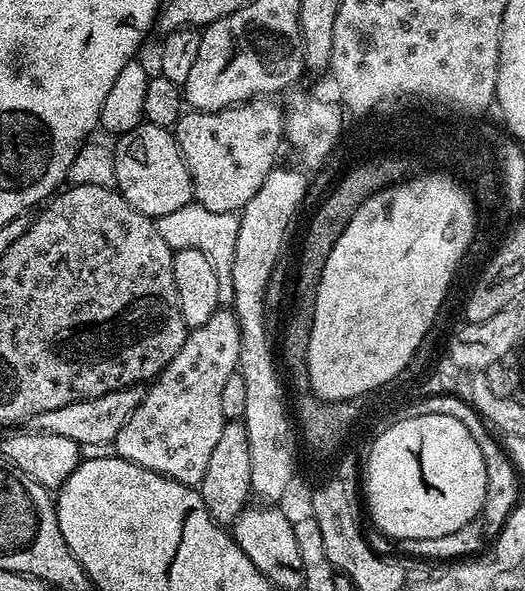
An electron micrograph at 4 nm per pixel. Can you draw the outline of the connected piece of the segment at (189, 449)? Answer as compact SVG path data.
M220 309L212 317L208 317L204 325L193 328L187 334L184 345L180 345L180 353L176 353L176 357L172 357L166 368L145 388L140 405L134 410L132 417L128 417L124 429L116 433L115 456L132 461L144 469L152 469L169 479L180 481L185 487L197 488L208 469L212 449L220 440L221 430L228 422L224 417L224 409L220 409L220 392L223 391L228 377L237 372L239 357L238 318L233 310Z

